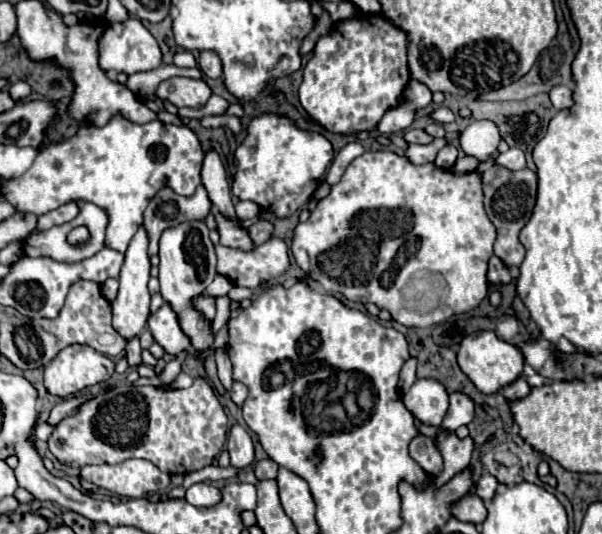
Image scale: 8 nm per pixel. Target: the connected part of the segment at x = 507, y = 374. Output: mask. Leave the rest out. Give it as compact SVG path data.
M489 330L475 332L475 334L469 334L467 338L463 338L463 342L459 344L457 362L459 362L459 368L467 374L467 378L483 394L495 394L503 386L515 382L523 374L523 354L521 354L521 350L517 346L497 338L497 334L489 332Z

